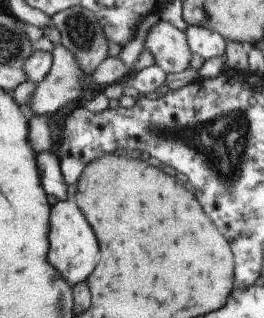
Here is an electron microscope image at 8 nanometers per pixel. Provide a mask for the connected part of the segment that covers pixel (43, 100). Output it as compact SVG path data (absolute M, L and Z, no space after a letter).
M53 22L50 27L44 30L44 35L48 36L51 41L58 42L53 50L54 65L51 72L37 85L35 92L32 94L31 104L29 110L36 114L42 114L45 117L50 114L59 112L61 108L65 108L69 102L77 102L80 98L82 91L87 90L86 81L90 78L91 74L85 72L85 69L81 66L79 59L75 56L74 52L71 52L65 45L60 42L60 30L58 26Z

